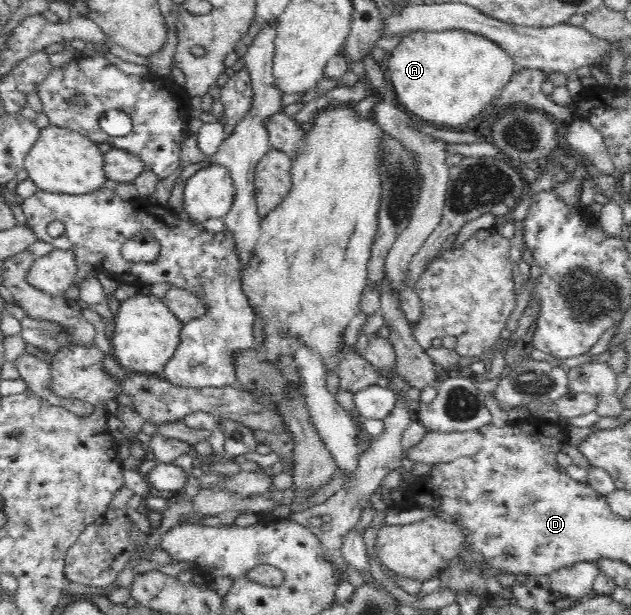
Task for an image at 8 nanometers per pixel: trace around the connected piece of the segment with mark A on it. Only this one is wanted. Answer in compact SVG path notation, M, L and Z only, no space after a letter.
M421 28L409 32L385 60L402 108L415 119L451 127L479 115L517 68L513 56L495 40L467 28Z

